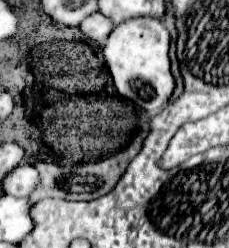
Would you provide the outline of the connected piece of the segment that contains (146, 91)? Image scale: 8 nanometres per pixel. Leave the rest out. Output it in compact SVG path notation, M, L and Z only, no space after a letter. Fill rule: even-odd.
M134 18L114 26L102 50L114 86L120 92L120 96L136 102L148 112L162 110L174 92L176 82L170 70L168 52L170 52L170 32L164 28L162 22L154 18ZM136 38L154 38L154 42L136 40Z

